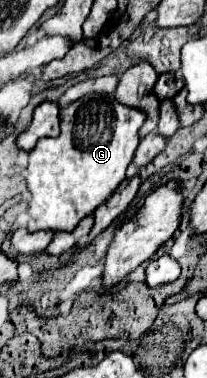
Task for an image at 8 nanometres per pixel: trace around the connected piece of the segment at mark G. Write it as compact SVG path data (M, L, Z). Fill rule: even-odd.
M85 96L75 104L69 104L61 110L61 134L57 138L43 138L29 152L27 166L27 188L31 192L29 200L29 222L27 230L51 230L51 232L71 232L85 216L89 216L97 206L105 204L107 198L117 190L117 186L125 180L125 170L135 156L139 146L139 128L145 118L137 108L127 108L113 100L113 96ZM33 192L53 192L51 196L35 196Z

